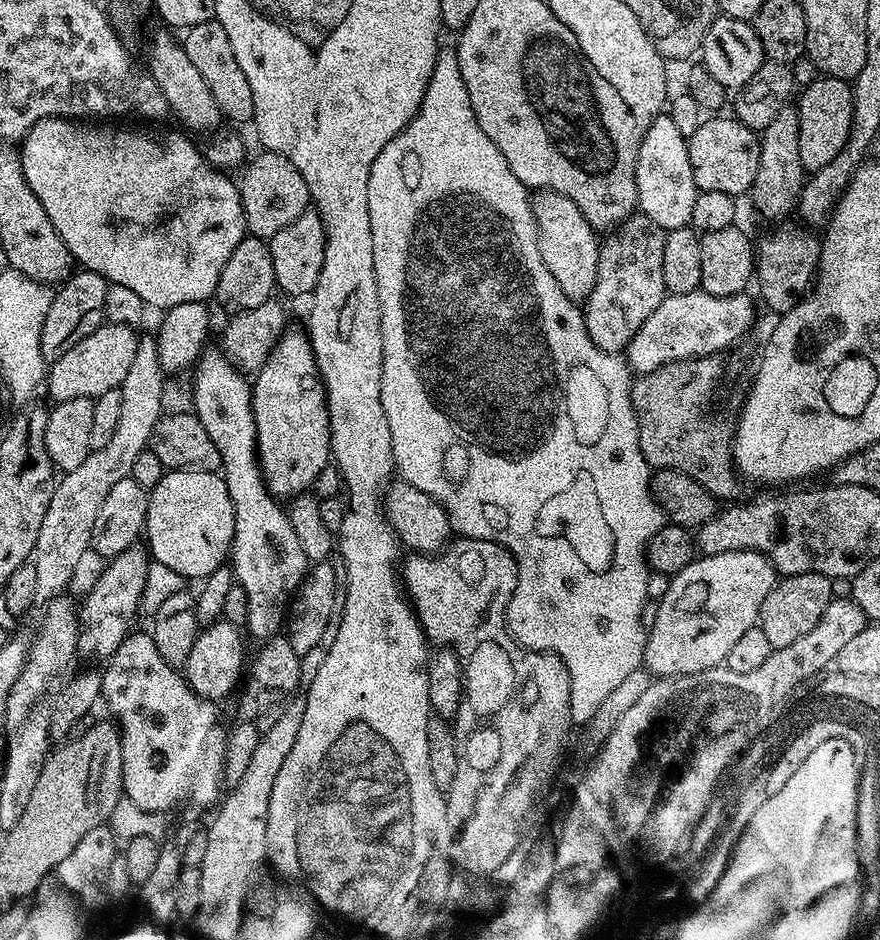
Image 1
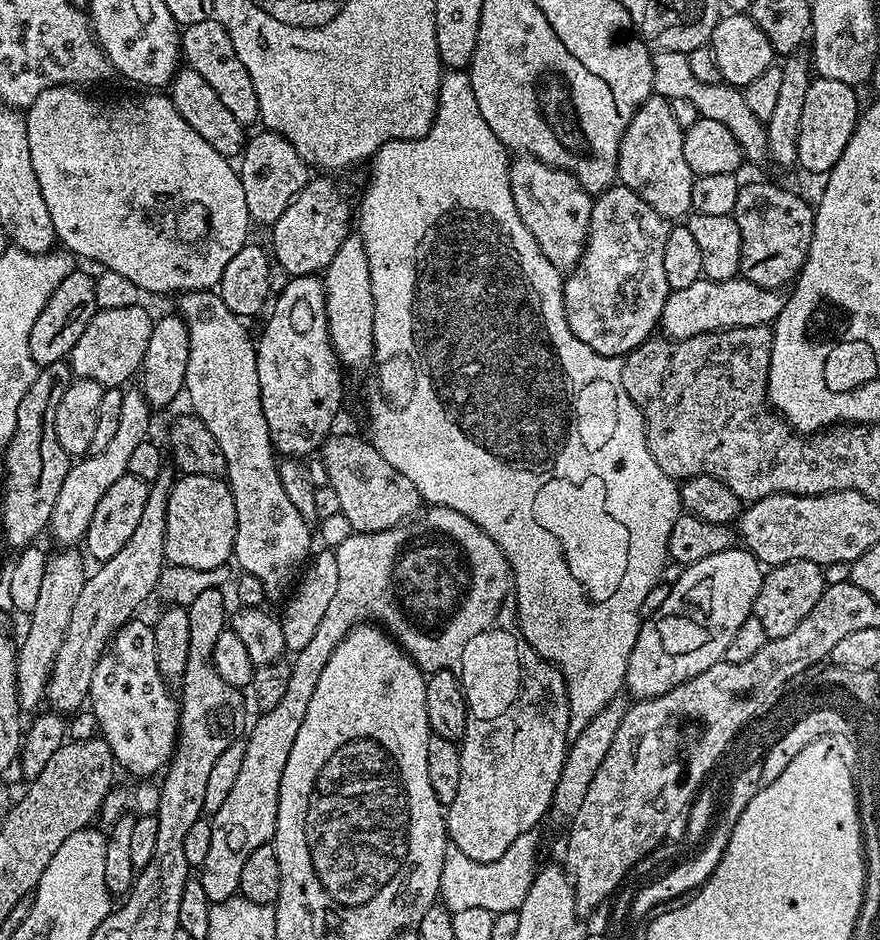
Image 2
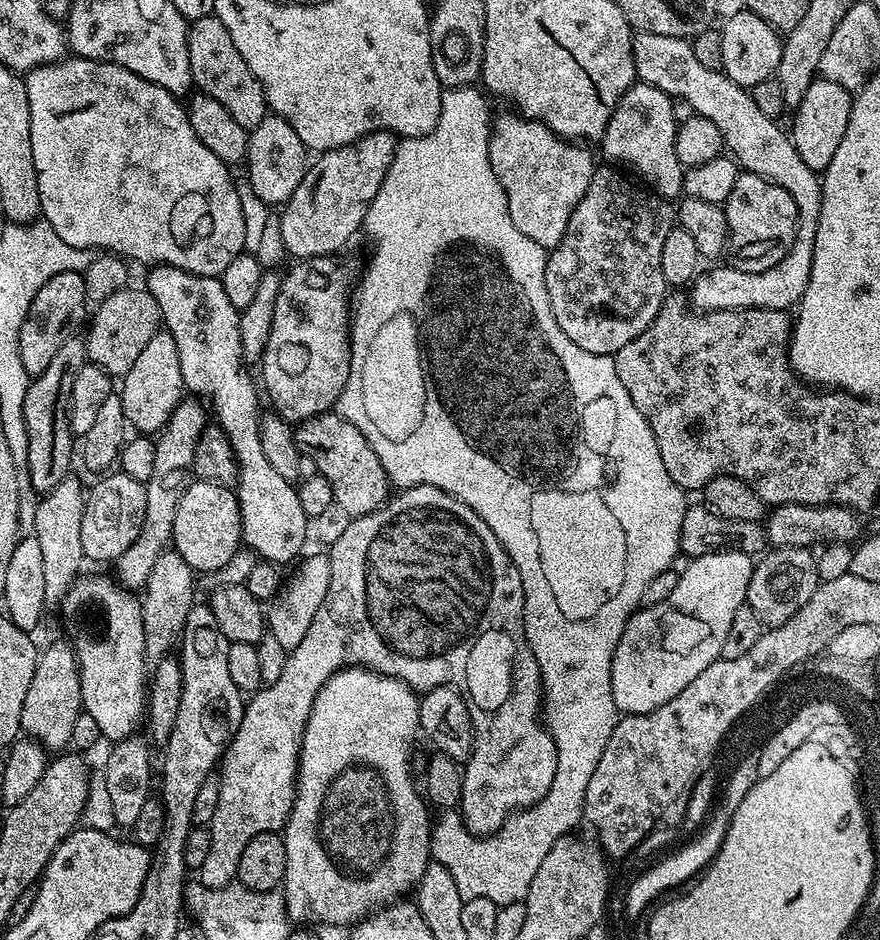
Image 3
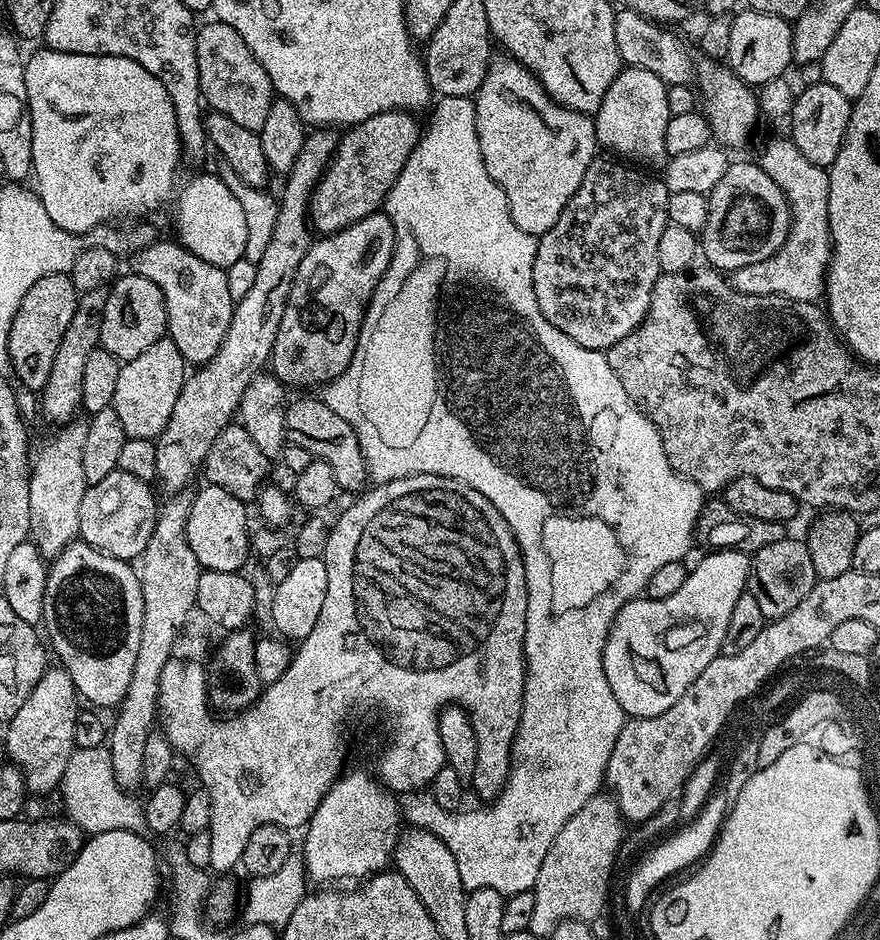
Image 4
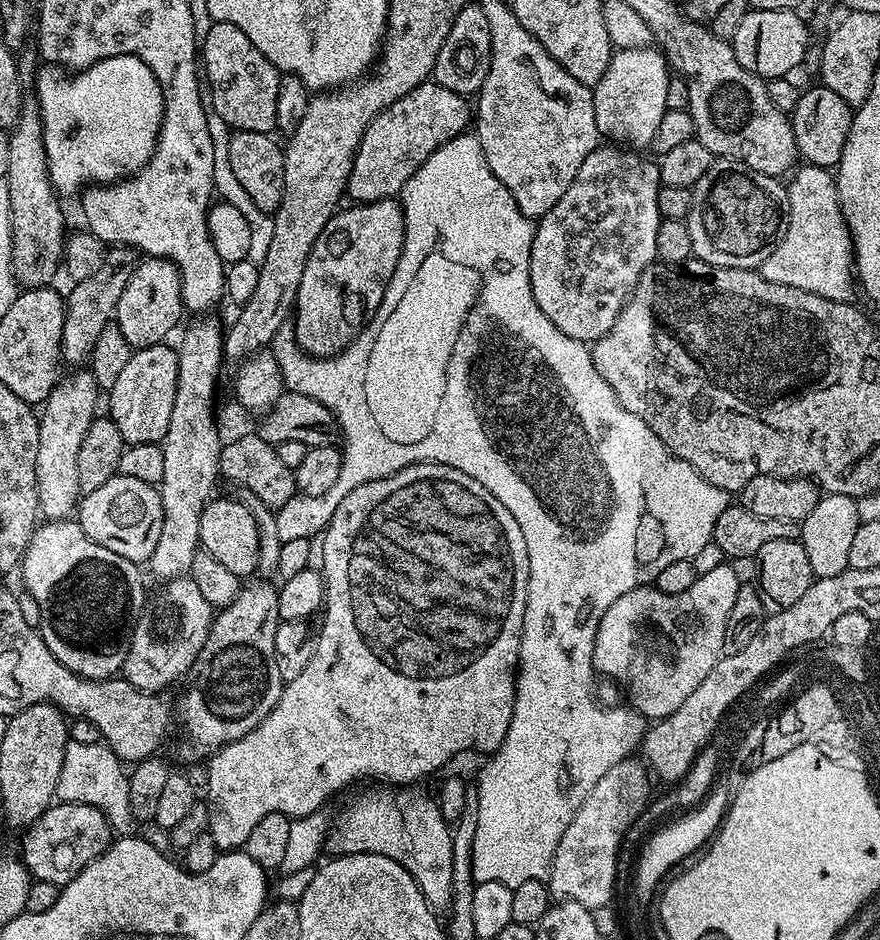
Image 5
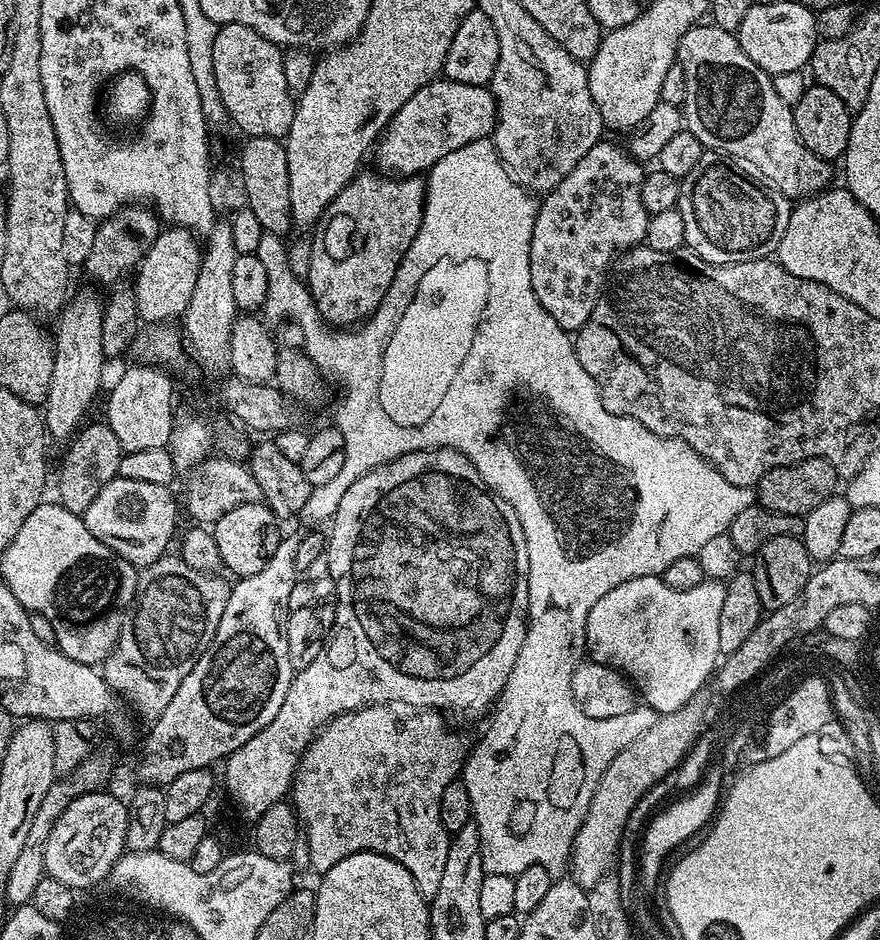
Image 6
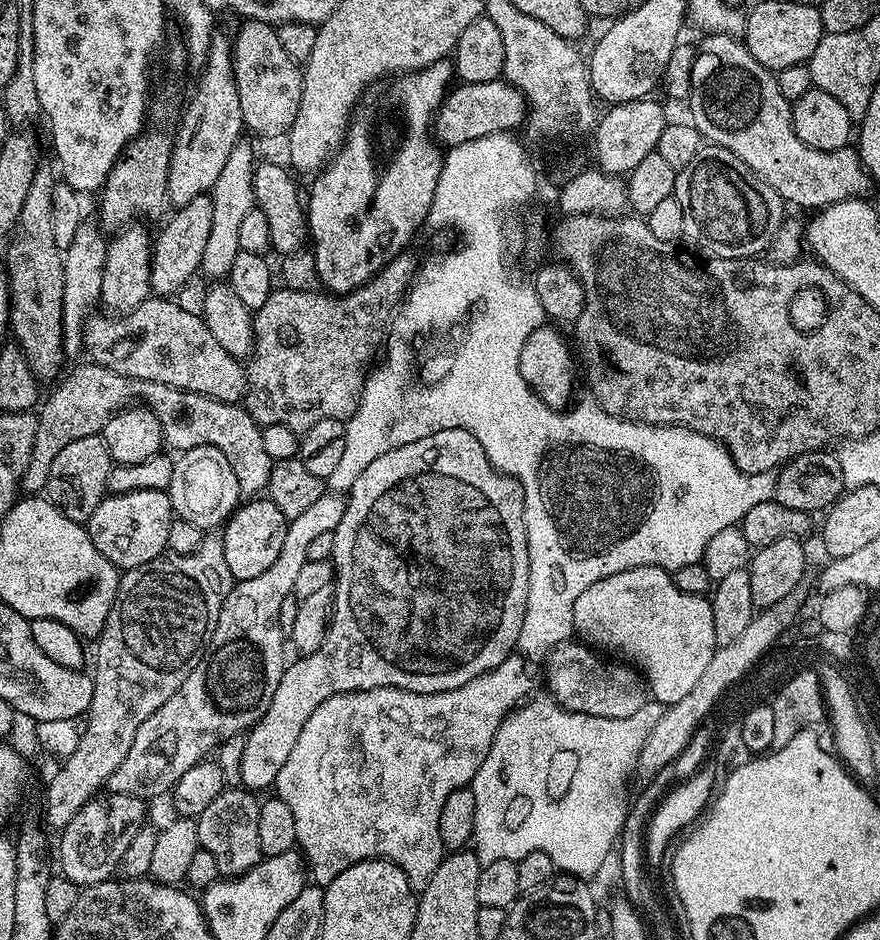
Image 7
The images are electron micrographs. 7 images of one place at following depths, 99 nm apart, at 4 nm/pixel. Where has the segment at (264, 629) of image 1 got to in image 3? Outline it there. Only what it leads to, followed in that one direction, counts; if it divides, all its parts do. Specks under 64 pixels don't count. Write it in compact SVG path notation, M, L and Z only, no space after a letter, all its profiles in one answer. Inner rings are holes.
M157 264L149 267L147 272L146 290L158 302L163 327L178 346L185 389L189 393L201 392L208 396L207 403L210 408L212 403L216 411L215 423L224 431L236 454L234 495L240 503L243 543L252 548L261 561L286 566L293 559L292 564L305 551L310 518L306 510L302 510L302 502L298 502L297 485L277 474L262 450L262 396L257 381L255 384L251 374L244 369L240 312L230 306L230 298L226 298L226 290L215 276L190 274L169 264Z

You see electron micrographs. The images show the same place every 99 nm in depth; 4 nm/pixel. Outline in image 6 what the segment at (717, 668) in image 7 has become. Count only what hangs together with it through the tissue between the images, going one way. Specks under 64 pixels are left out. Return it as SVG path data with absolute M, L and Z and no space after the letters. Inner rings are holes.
M693 702L673 712L665 712L657 715L655 722L650 726L650 730L646 730L646 734L634 738L634 742L630 742L628 748L623 748L614 758L614 762L610 762L610 766L606 766L606 770L594 790L592 801L586 810L584 820L580 823L580 828L576 831L576 837L572 843L570 860L571 863L574 862L576 865L573 866L570 876L581 888L589 890L609 873L610 868L608 866L611 862L613 865L614 859L619 853L620 839L624 836L630 814L639 800L643 798L651 787L666 778L671 772L674 772L684 762L685 757L693 749L696 740L701 737L702 732L701 729L699 730L700 708L698 705L699 703Z

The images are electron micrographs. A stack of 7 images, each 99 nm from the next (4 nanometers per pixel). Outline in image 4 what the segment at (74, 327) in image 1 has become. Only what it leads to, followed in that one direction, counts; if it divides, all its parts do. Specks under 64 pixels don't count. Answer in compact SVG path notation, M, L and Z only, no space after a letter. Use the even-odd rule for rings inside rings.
M66 272L46 274L26 290L26 298L22 298L22 306L18 306L18 314L14 314L14 322L10 326L11 375L16 376L15 383L21 389L36 394L46 386L62 334L66 334L66 326L70 326L70 318L74 318L77 299L72 277Z

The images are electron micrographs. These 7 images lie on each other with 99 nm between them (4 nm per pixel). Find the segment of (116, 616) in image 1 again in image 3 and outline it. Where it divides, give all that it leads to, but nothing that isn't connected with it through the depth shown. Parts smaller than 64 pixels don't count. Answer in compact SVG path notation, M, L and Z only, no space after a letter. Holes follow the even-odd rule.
M181 402L174 410L174 414L168 420L168 424L155 437L156 449L154 450L154 474L150 474L146 490L146 518L142 522L142 530L138 538L119 558L114 561L115 575L121 584L129 590L143 589L144 584L150 578L150 570L154 570L154 562L172 544L172 531L178 514L178 502L183 498L184 492L194 480L191 469L194 462L194 452L198 446L200 435L204 433L206 421L204 421L203 403L188 404ZM67 639L56 640L36 657L34 678L30 678L30 690L26 690L26 702L22 702L22 714L18 718L21 729L41 748L64 750L72 743L74 722L82 710L82 682L76 650Z

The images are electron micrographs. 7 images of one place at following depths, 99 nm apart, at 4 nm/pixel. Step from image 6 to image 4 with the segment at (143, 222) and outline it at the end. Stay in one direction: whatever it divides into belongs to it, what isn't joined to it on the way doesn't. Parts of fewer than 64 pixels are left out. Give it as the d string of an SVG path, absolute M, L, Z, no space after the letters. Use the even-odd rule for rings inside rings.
M99 288L93 292L85 292L76 301L74 318L70 318L70 326L66 326L66 334L62 334L62 342L58 345L58 354L54 354L54 366L50 366L50 378L46 378L46 386L38 393L38 412L55 426L63 426L77 415L81 407L82 373L86 370L86 361L95 348L100 347L100 331L106 306L107 291Z

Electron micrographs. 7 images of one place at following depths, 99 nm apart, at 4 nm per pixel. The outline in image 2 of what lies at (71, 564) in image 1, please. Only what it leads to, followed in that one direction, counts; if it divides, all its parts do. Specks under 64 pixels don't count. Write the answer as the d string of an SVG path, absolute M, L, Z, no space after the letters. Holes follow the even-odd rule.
M125 391L122 406L118 410L118 431L107 444L106 450L98 450L77 459L69 467L66 482L62 482L62 490L58 490L58 502L54 502L52 517L47 526L47 531L52 532L53 538L60 546L76 546L83 541L90 526L90 518L94 518L94 509L98 506L102 494L106 494L106 490L110 490L110 486L114 486L118 478L128 475L131 454L138 447L138 442L142 442L149 435L148 423L151 422L152 416L153 409L148 407L143 392Z

